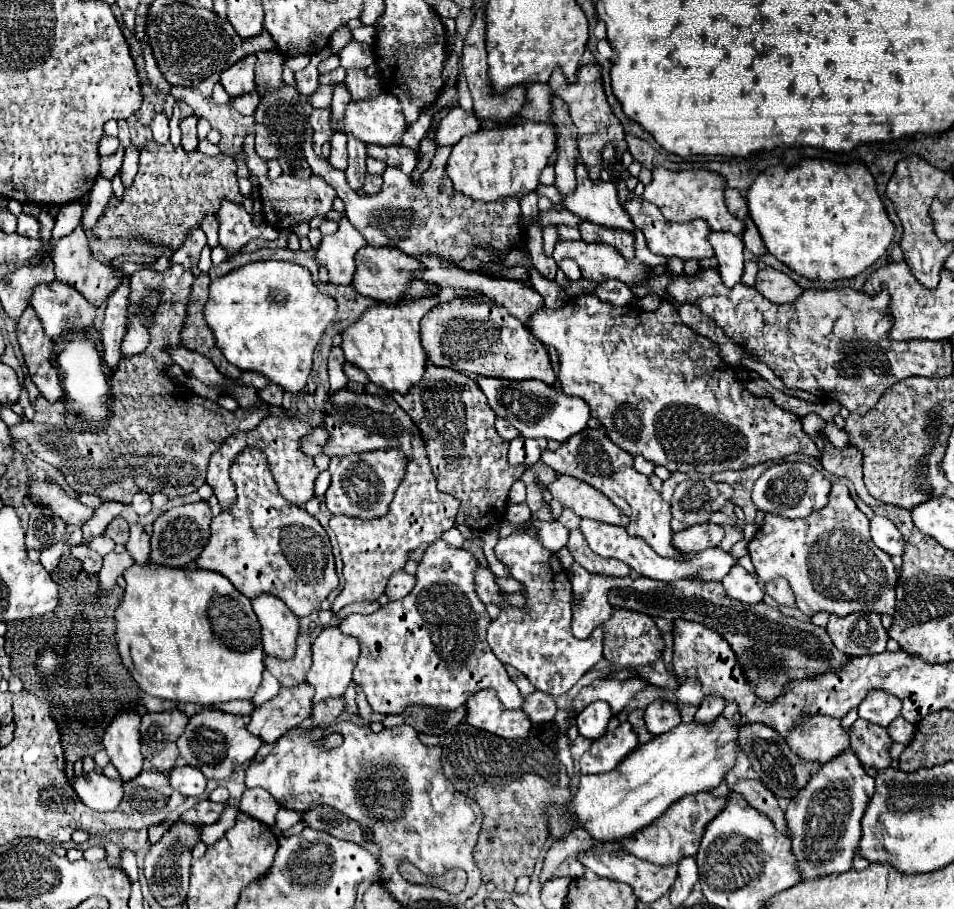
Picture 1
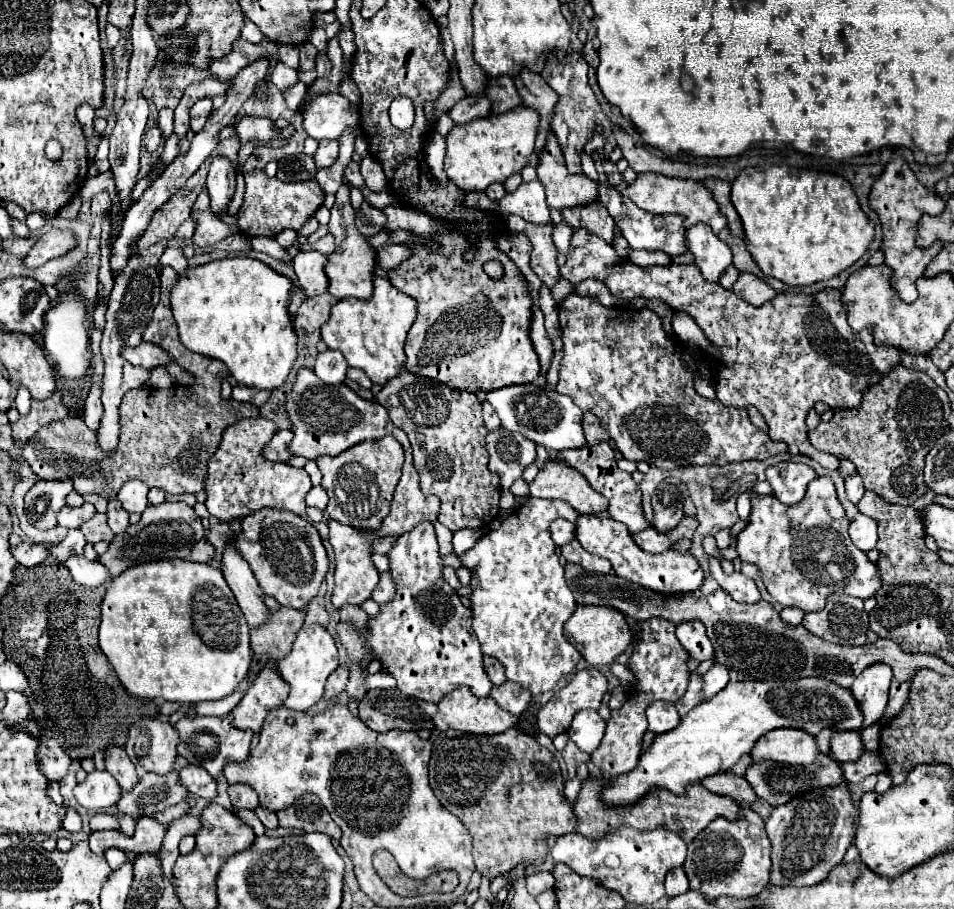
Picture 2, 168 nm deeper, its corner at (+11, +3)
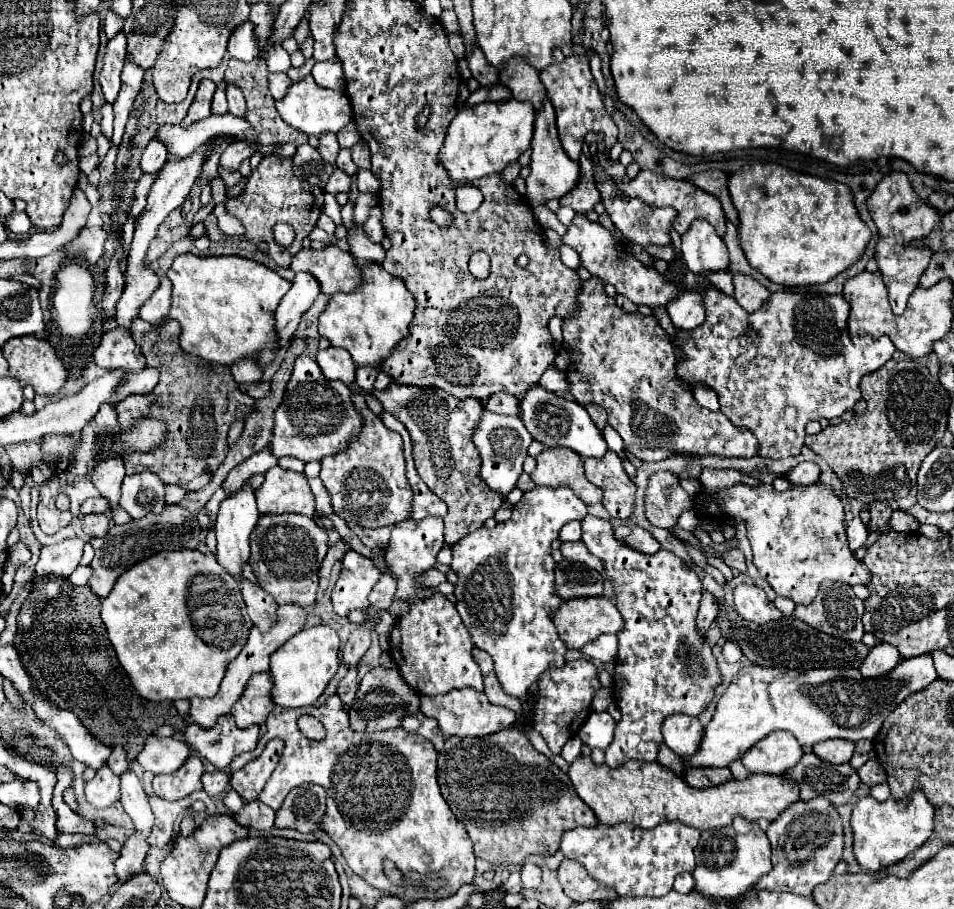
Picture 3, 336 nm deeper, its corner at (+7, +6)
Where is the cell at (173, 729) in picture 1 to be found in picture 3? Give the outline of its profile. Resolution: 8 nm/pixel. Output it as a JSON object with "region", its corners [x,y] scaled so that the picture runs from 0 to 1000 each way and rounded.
{"region":[[[156,809],[144,837],[152,848],[167,853],[167,850],[183,850],[194,839],[196,833],[198,822],[194,815],[186,811]]]}

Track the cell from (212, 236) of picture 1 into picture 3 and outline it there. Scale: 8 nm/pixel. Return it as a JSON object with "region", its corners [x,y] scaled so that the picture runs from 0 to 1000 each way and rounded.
{"region":[[[225,195],[221,199],[221,212],[223,212],[223,223],[230,226],[236,221],[236,215],[238,215],[238,208],[236,208],[236,201],[232,195]]]}

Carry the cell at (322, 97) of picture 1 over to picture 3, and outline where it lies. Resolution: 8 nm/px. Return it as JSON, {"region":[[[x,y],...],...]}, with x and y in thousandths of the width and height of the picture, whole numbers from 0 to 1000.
{"region":[[[288,80],[282,83],[282,100],[288,109],[297,109],[305,94],[307,94],[307,89],[301,83],[288,83]]]}

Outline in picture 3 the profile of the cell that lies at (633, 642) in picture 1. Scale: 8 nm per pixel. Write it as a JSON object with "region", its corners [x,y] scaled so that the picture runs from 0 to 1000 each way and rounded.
{"region":[[[634,657],[592,661],[580,674],[580,683],[596,714],[609,714],[617,705],[624,705],[630,696],[647,699],[653,692],[651,674]]]}

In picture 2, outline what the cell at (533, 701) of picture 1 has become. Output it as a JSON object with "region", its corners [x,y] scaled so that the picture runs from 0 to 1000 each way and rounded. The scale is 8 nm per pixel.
{"region":[[[527,750],[525,755],[517,755],[513,766],[531,783],[538,783],[540,788],[544,788],[557,772],[557,763],[550,761],[550,757],[546,757],[544,752],[538,750]]]}

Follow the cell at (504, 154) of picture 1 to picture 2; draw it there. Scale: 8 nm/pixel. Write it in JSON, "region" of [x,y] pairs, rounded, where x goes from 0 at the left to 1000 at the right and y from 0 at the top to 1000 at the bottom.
{"region":[[[542,117],[529,125],[515,125],[490,136],[477,136],[469,147],[466,191],[483,209],[506,211],[517,200],[529,200],[538,189],[548,187],[559,169],[563,150],[563,121],[557,117]]]}

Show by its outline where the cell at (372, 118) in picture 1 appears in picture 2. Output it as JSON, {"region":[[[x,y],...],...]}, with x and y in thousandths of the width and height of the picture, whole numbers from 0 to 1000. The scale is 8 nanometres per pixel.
{"region":[[[320,103],[320,114],[311,121],[318,128],[318,141],[320,145],[330,154],[353,154],[364,141],[376,141],[376,123],[372,117],[368,117],[366,110],[357,103]]]}

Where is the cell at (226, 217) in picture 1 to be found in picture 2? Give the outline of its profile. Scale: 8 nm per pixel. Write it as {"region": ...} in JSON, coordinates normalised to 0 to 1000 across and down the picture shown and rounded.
{"region":[[[225,172],[217,191],[217,209],[225,235],[238,233],[238,224],[246,211],[246,183],[236,172]]]}

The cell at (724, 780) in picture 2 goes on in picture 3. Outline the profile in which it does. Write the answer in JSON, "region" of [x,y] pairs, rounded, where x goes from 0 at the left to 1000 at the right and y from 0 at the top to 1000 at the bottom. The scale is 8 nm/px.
{"region":[[[733,844],[733,846],[720,846],[716,857],[731,868],[737,866],[749,866],[760,859],[768,859],[768,853],[764,846],[749,846],[749,844]]]}

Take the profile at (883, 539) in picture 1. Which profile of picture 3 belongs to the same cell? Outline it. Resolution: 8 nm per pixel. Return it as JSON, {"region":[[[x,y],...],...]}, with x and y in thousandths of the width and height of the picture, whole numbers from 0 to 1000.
{"region":[[[900,569],[892,571],[892,575],[888,575],[888,593],[890,593],[890,602],[894,606],[898,606],[900,602],[907,602],[911,591],[911,582],[905,578],[905,573]]]}

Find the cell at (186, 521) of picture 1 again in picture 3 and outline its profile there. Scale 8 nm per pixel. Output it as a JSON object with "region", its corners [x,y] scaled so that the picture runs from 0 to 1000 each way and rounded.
{"region":[[[173,556],[169,564],[156,564],[150,571],[137,571],[131,578],[118,578],[110,589],[110,600],[104,604],[95,617],[97,635],[93,646],[110,659],[118,648],[123,635],[137,626],[142,619],[167,608],[167,606],[192,606],[192,604],[206,604],[211,589],[209,573],[192,558],[192,556]]]}

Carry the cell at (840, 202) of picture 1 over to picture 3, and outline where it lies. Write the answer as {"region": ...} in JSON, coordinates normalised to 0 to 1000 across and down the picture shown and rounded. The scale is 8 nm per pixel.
{"region":[[[792,178],[781,180],[764,195],[764,212],[775,232],[777,272],[787,294],[798,298],[810,311],[825,316],[865,311],[892,294],[907,278],[913,263],[913,252],[900,239],[894,212],[886,201],[830,188],[814,179]]]}

